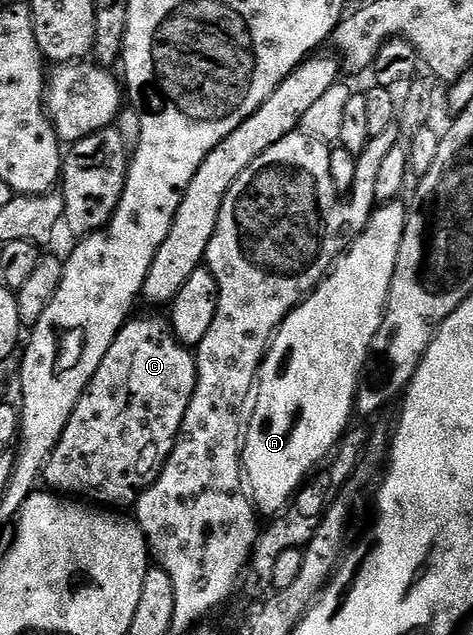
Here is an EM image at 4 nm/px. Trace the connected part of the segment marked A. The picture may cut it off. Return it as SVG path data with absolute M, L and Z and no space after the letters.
M402 200L381 203L375 209L374 215L370 218L370 223L363 228L362 233L357 235L347 245L345 251L338 255L338 261L330 267L330 273L323 278L317 288L303 298L298 306L282 322L282 325L274 331L274 336L270 340L266 352L266 358L262 362L262 367L258 370L258 381L256 383L256 393L252 399L252 409L248 415L248 421L242 439L242 473L244 475L244 486L248 491L257 513L262 516L277 516L290 505L290 499L295 492L300 489L303 482L326 461L334 452L334 447L341 440L351 425L356 414L356 399L358 397L358 384L360 375L366 365L366 359L370 357L370 345L376 336L376 332L382 323L382 317L386 315L386 301L388 292L392 284L392 276L396 272L396 256L400 252L400 240L404 240L404 224L406 223L407 203Z

